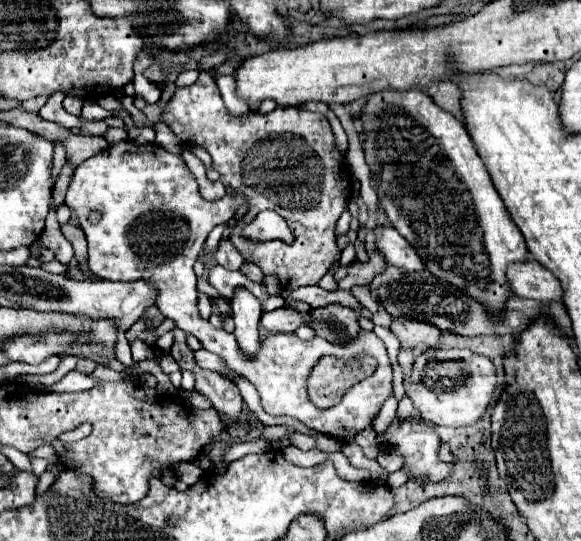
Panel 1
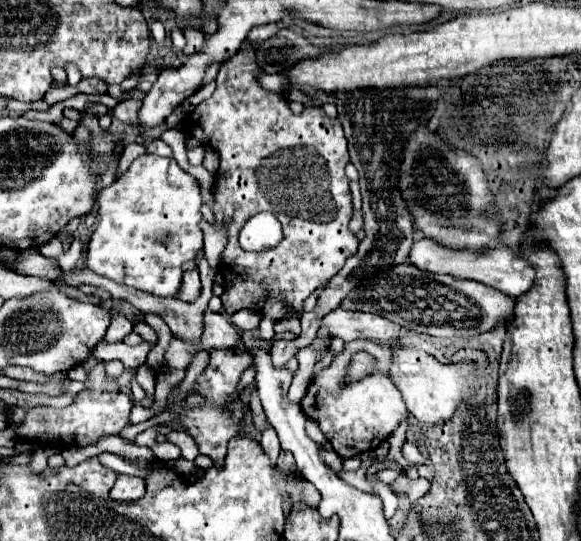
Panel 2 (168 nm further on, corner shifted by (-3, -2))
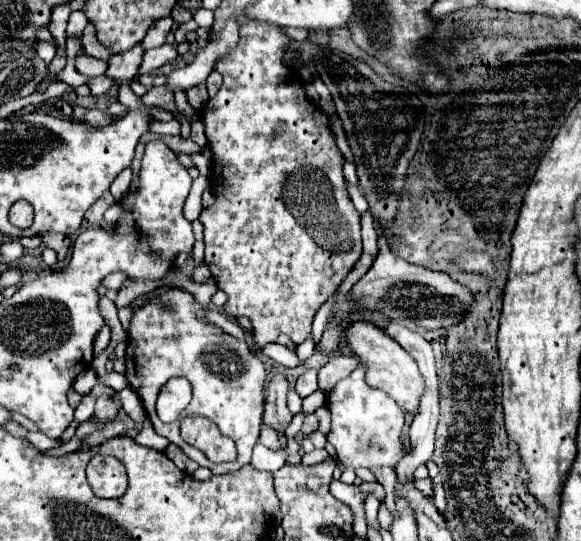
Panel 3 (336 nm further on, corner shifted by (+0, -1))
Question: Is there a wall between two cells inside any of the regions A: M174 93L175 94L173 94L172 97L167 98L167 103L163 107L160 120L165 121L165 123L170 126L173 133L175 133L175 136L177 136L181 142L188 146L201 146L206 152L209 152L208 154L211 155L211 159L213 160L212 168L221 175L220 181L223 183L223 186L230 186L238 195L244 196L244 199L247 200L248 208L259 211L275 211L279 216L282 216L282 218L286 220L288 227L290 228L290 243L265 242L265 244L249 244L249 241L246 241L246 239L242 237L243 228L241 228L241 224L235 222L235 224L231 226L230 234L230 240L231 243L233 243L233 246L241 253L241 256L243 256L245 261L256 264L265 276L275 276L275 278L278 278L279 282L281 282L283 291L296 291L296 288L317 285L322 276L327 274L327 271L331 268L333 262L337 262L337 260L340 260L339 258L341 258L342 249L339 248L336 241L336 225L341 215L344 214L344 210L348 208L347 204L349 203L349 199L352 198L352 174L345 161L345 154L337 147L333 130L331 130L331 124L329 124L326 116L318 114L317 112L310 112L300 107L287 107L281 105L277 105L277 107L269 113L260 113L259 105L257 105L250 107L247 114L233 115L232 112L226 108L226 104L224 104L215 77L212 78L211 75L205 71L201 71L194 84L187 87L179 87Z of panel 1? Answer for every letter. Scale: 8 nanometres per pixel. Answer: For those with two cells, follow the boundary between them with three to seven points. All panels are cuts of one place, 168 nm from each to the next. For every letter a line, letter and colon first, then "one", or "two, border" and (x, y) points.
A: one

